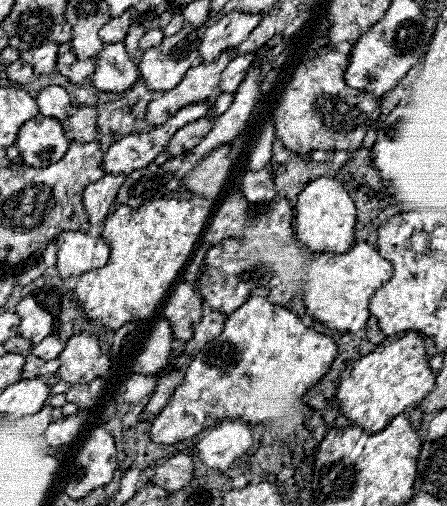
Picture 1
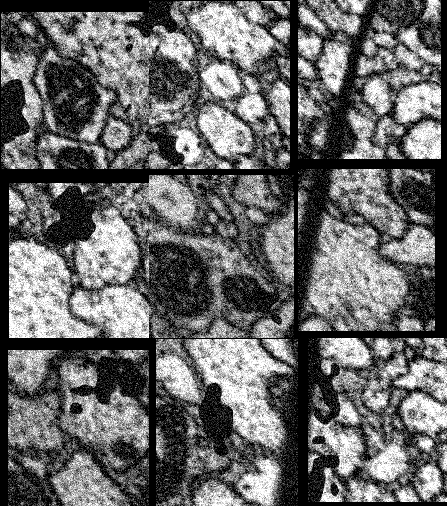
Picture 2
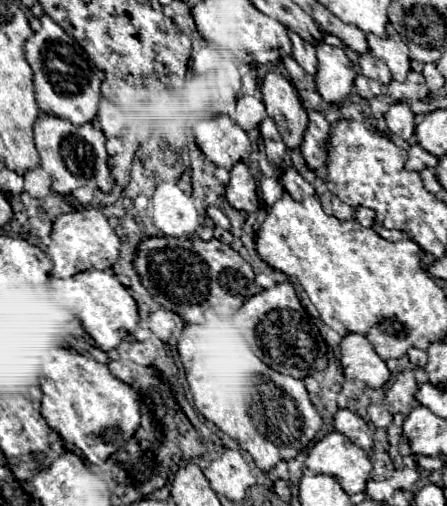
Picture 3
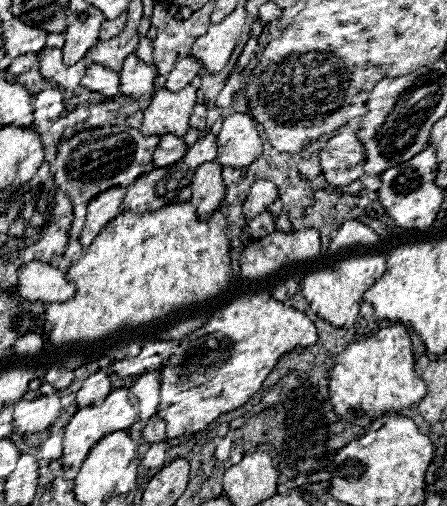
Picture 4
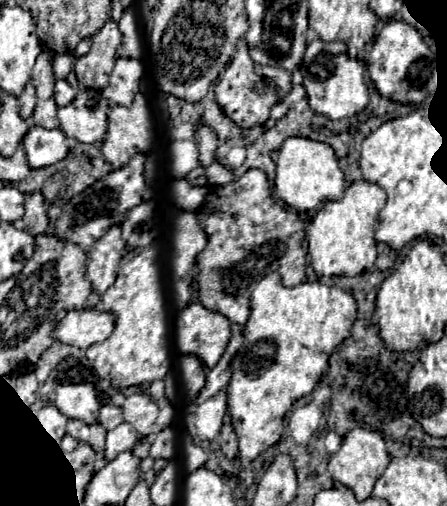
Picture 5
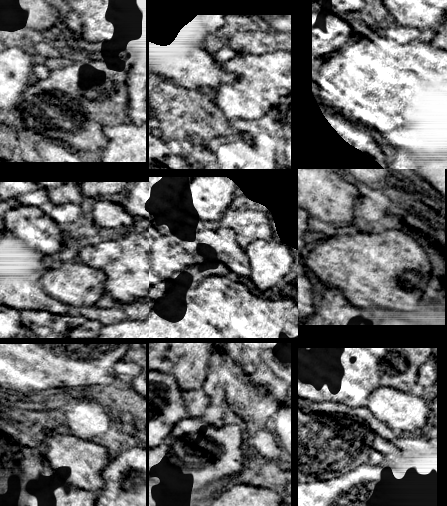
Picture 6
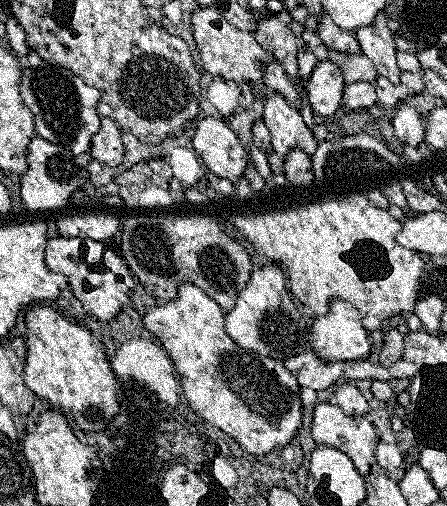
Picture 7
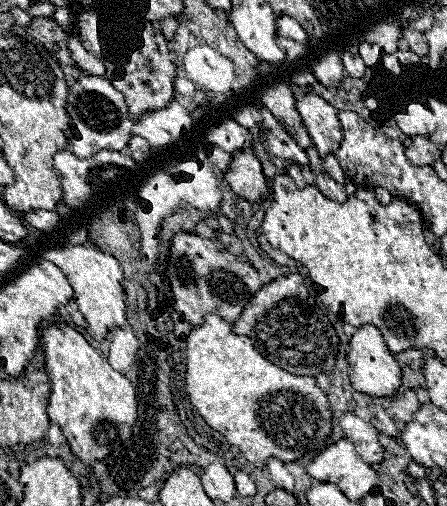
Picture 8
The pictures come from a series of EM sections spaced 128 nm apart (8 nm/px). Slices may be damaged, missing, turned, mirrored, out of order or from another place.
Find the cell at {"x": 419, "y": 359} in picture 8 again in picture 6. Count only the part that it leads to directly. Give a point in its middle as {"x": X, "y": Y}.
{"x": 428, "y": 375}

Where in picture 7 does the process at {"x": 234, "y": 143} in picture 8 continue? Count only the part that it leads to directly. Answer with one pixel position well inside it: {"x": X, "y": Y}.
{"x": 215, "y": 144}

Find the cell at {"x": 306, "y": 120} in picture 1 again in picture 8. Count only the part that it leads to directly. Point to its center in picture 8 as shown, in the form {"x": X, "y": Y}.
{"x": 139, "y": 150}

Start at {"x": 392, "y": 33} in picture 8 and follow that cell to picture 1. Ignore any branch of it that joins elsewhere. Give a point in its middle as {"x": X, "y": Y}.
{"x": 86, "y": 11}

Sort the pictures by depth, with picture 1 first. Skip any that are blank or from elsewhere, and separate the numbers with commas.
1, 5, 4, 7, 2, 3, 6, 8

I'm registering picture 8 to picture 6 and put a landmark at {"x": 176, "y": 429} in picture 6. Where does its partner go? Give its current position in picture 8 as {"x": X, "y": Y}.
{"x": 103, "y": 154}

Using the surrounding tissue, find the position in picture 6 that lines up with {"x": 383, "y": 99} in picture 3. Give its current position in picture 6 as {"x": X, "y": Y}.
{"x": 81, "y": 209}

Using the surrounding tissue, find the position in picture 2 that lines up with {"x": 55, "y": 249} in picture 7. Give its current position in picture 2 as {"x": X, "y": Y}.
{"x": 81, "y": 294}

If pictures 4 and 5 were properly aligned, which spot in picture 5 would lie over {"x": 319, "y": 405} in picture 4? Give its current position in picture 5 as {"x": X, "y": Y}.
{"x": 378, "y": 360}

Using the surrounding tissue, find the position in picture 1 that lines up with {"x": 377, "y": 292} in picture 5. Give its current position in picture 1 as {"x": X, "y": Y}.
{"x": 347, "y": 360}

